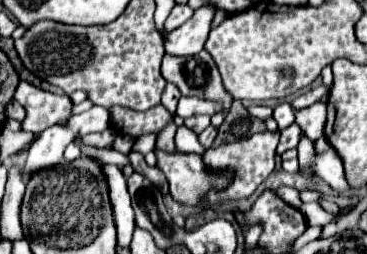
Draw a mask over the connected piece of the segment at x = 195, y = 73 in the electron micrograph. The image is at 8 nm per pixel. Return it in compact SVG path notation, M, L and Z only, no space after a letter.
M199 51L191 57L177 57L165 55L161 65L161 75L165 81L175 83L185 97L201 97L201 99L215 99L223 101L225 113L213 117L213 125L221 125L233 99L221 85L217 65L207 51Z

